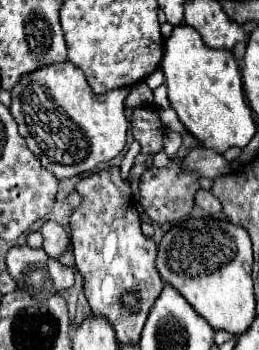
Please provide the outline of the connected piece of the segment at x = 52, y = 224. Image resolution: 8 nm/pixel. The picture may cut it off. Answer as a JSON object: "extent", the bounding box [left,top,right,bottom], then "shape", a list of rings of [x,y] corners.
{"extent":[40,219,70,257],"shape":[[[48,219],[42,227],[40,227],[40,233],[42,233],[42,239],[44,239],[44,251],[50,255],[50,257],[58,257],[60,253],[66,251],[66,247],[70,245],[70,239],[68,239],[68,233],[64,231],[62,225],[58,225],[56,221]]]}

